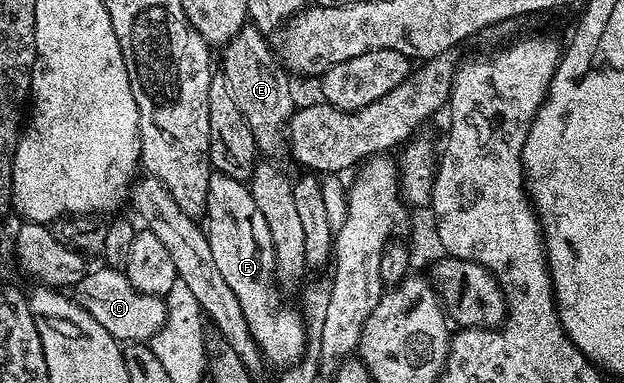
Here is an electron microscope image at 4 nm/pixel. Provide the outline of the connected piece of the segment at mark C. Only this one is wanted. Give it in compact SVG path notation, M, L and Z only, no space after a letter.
M99 266L94 272L93 269L86 271L82 280L75 285L75 299L77 305L87 314L91 314L91 318L95 318L95 322L99 322L99 326L103 326L103 330L107 330L107 334L111 334L118 342L152 341L165 321L165 301L162 297L142 294L139 290L135 290L135 286L131 286L124 271L106 266Z

